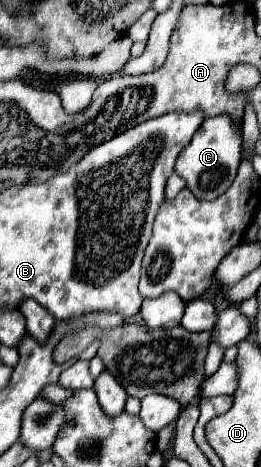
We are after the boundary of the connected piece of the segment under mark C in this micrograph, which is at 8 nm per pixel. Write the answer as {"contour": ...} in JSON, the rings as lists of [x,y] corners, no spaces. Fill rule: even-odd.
{"contour":[[[216,115],[204,119],[190,145],[178,155],[174,169],[198,199],[216,199],[232,185],[242,161],[242,151],[242,127],[230,115]]]}

